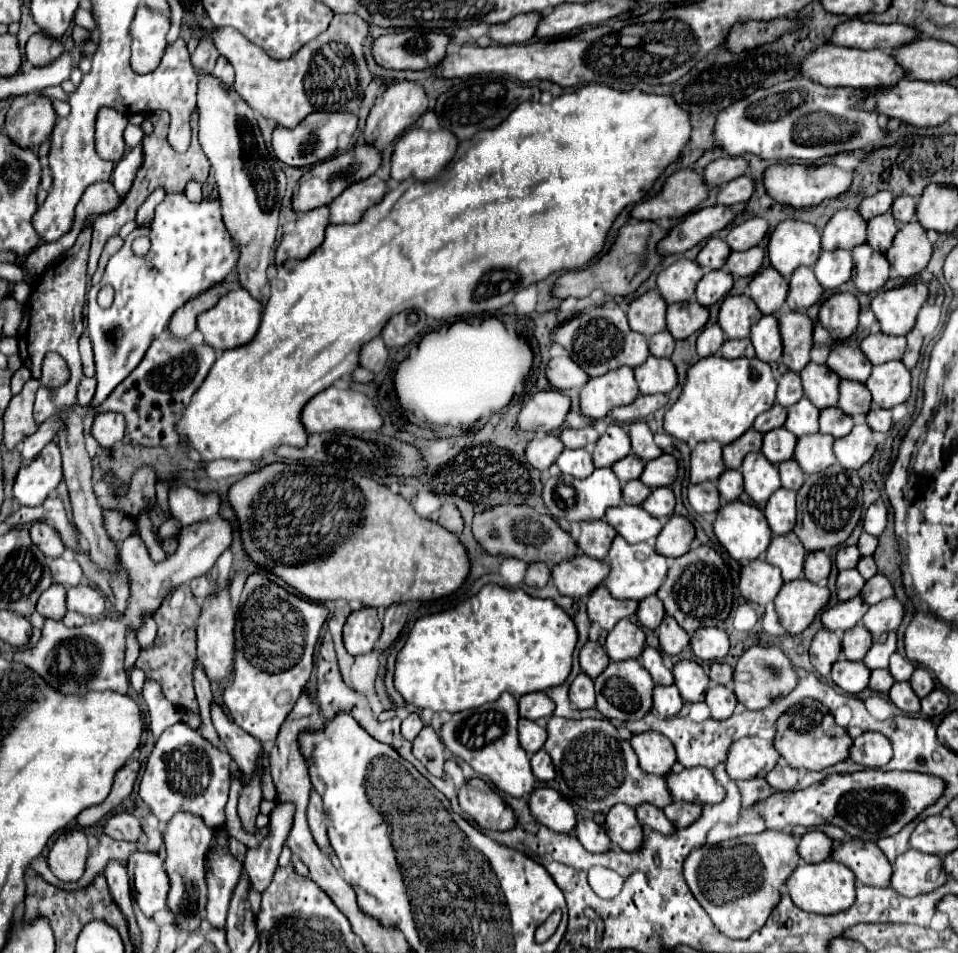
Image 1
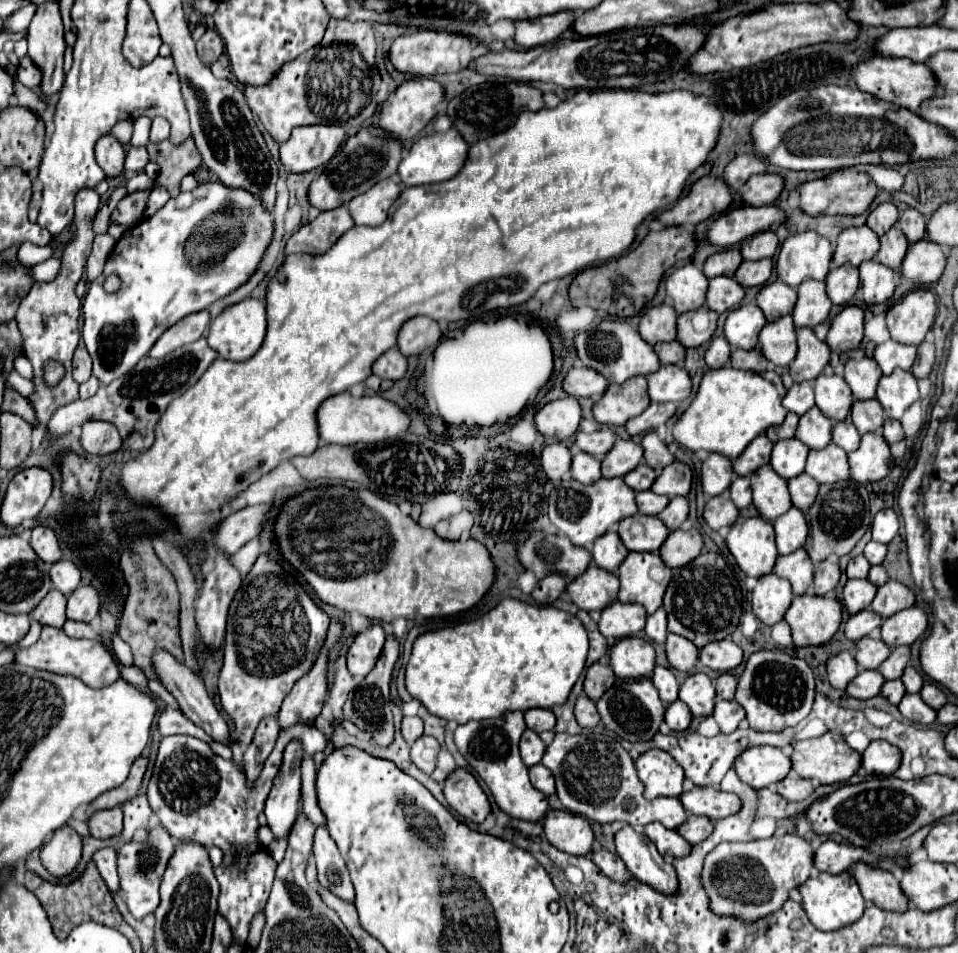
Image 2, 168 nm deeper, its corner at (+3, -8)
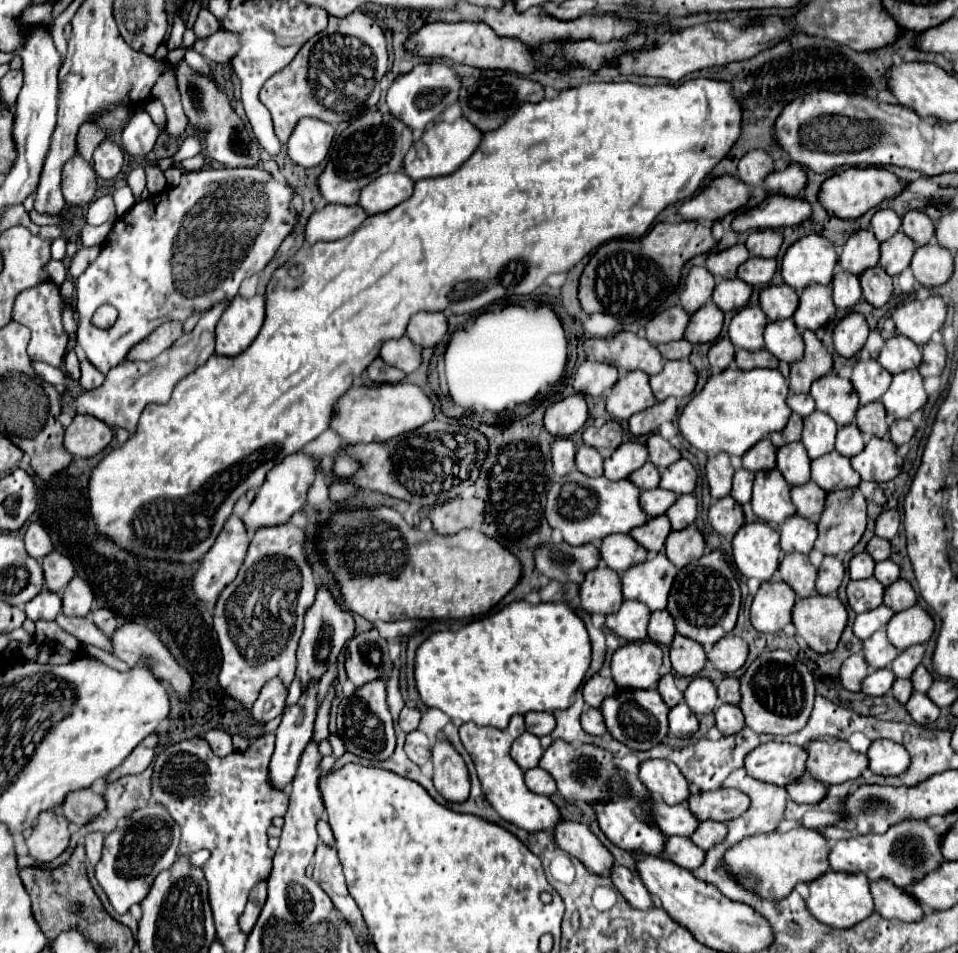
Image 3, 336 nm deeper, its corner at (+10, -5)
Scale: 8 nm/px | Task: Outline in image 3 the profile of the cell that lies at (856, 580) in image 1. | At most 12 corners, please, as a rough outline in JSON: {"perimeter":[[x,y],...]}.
{"perimeter":[[877,578],[849,582],[853,612],[869,612],[883,604],[885,586]]}

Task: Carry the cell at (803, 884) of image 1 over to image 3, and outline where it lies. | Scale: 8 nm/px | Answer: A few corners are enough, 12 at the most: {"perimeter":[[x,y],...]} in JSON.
{"perimeter":[[829,870],[809,884],[809,912],[851,928],[875,910],[863,872]]}

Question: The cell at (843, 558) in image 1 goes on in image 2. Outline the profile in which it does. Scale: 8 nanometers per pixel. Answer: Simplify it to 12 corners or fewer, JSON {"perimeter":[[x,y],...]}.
{"perimeter":[[864,555],[850,559],[846,575],[866,577],[870,563]]}

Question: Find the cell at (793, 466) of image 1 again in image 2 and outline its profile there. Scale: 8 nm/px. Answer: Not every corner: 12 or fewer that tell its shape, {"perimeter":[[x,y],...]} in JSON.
{"perimeter":[[806,473],[788,479],[792,503],[812,505],[818,483]]}

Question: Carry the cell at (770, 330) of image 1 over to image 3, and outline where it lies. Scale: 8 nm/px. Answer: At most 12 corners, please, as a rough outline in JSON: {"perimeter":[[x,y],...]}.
{"perimeter":[[793,318],[769,322],[765,348],[783,362],[803,358]]}

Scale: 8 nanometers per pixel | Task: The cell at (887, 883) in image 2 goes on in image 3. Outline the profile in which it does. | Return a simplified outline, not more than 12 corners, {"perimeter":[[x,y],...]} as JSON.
{"perimeter":[[871,884],[881,916],[919,922],[925,912],[905,888]]}

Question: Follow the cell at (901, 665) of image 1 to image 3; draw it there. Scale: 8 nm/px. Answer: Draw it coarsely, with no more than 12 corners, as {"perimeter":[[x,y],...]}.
{"perimeter":[[925,666],[913,672],[915,692],[927,692],[935,682]]}

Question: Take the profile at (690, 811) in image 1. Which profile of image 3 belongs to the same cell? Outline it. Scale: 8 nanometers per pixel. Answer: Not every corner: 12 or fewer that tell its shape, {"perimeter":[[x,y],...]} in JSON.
{"perimeter":[[725,822],[699,824],[691,836],[699,848],[721,844],[727,836]]}

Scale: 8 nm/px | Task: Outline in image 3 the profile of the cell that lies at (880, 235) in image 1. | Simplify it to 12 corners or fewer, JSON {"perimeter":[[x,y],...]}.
{"perimeter":[[899,230],[881,242],[879,266],[889,276],[909,268],[917,246]]}

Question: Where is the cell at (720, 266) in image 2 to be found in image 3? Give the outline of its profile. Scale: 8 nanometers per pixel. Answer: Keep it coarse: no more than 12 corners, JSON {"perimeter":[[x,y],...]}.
{"perimeter":[[745,244],[709,254],[707,268],[717,278],[737,278],[749,260]]}

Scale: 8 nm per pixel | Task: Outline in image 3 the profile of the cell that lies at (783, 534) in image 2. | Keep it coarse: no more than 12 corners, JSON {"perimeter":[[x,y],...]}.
{"perimeter":[[791,516],[781,526],[783,552],[809,554],[817,522]]}

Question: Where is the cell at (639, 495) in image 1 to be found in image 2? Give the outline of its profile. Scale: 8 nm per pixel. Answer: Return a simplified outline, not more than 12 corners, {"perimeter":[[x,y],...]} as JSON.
{"perimeter":[[636,493],[638,513],[658,515],[670,497]]}

